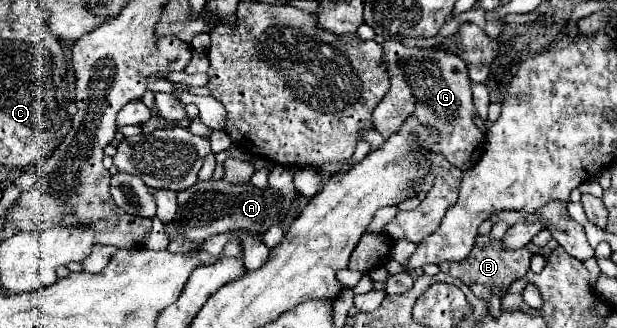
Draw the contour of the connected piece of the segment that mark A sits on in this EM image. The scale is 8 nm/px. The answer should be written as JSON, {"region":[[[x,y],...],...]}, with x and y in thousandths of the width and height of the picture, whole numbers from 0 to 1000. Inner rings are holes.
{"region":[[[332,549],[287,591],[290,646],[280,677],[267,689],[274,726],[310,726],[332,732],[339,720],[371,707],[371,701],[404,701],[429,707],[442,683],[452,683],[452,640],[459,622],[459,591],[442,573],[417,573],[407,555],[374,561],[368,549]]]}

